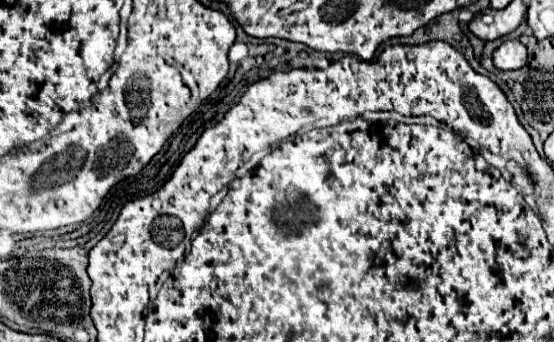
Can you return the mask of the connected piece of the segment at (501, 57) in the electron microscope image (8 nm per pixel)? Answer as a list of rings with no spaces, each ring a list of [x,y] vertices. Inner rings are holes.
[[[506,40],[494,50],[492,60],[500,70],[522,68],[526,64],[526,46],[520,40]]]

